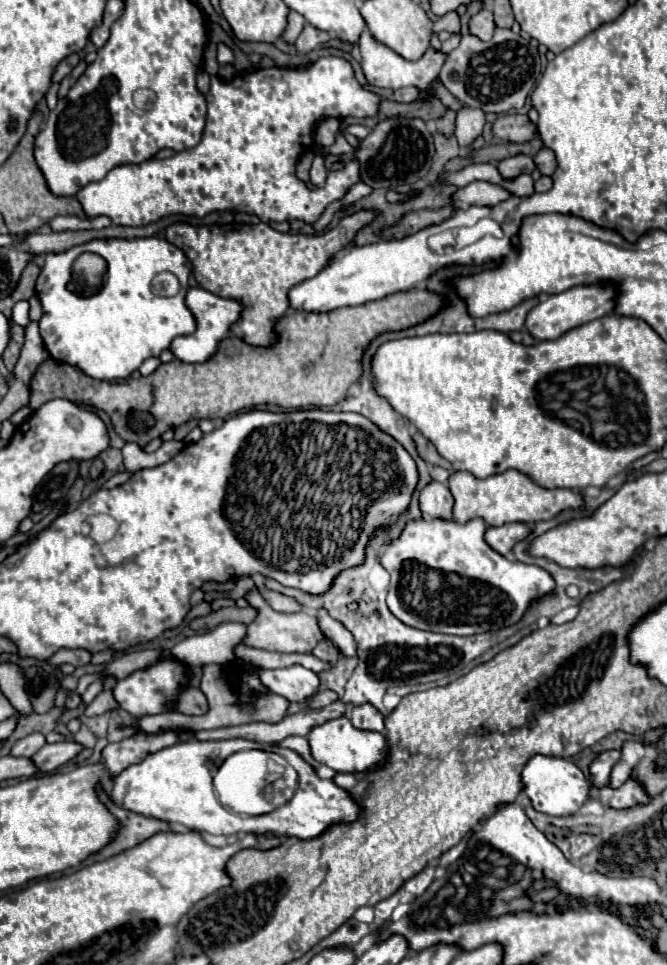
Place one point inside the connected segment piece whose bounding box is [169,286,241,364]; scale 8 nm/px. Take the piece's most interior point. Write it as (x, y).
(214, 315)

